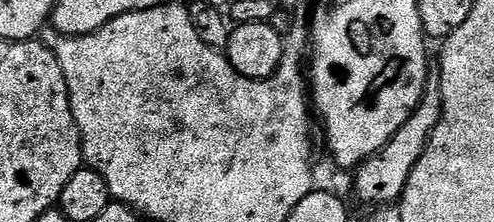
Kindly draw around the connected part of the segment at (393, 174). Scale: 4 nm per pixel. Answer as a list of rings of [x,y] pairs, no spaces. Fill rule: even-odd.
[[[432,69],[429,70],[420,104],[408,118],[406,125],[402,125],[402,129],[398,129],[398,133],[394,133],[392,140],[382,149],[378,149],[378,153],[371,155],[365,163],[361,163],[355,172],[355,198],[360,198],[364,203],[374,203],[372,205],[395,204],[406,189],[406,181],[410,181],[410,173],[414,173],[414,165],[418,165],[441,117],[440,73],[439,70]]]

